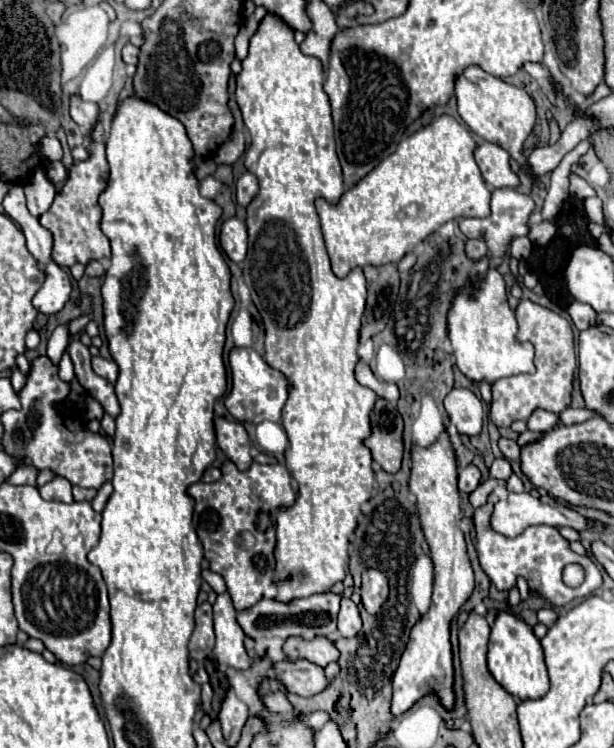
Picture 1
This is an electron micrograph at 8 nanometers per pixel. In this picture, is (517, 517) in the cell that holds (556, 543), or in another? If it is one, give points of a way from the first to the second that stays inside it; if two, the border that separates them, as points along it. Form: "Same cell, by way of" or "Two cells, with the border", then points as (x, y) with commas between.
Two cells, with the border (499, 500), (493, 509), (491, 525), (496, 532), (508, 538), (515, 538), (523, 534), (526, 528), (533, 525), (559, 527)

